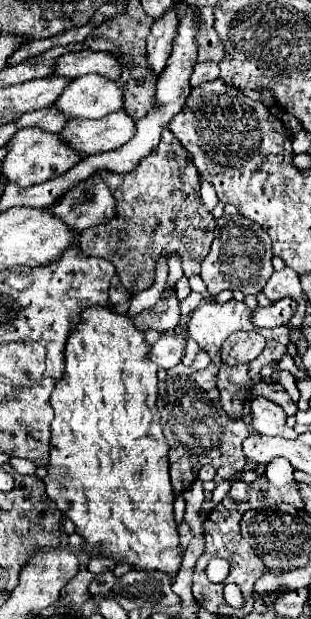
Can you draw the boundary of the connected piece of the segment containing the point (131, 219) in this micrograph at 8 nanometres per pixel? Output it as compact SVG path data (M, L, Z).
M165 126L159 146L145 156L135 170L127 174L103 170L99 174L113 192L117 214L107 224L83 230L79 234L81 250L87 256L105 258L115 264L121 284L131 296L151 286L155 278L155 260L159 254L179 252L185 276L199 274L201 260L209 254L215 238L215 218L201 202L199 172L189 152L181 146L173 132Z

